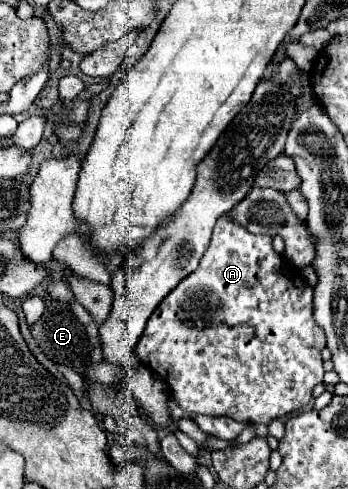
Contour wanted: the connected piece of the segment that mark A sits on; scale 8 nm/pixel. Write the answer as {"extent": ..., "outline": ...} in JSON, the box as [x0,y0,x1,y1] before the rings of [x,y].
{"extent":[136,215,326,423],"outline":[[[222,215],[214,227],[210,247],[202,255],[202,261],[194,273],[190,273],[180,285],[164,297],[164,301],[154,309],[152,317],[148,319],[148,325],[144,327],[144,333],[140,335],[140,341],[136,343],[136,355],[150,365],[150,369],[160,375],[160,379],[168,385],[170,397],[184,409],[196,415],[210,415],[210,417],[230,417],[234,421],[242,423],[270,423],[274,419],[282,419],[288,413],[294,413],[302,409],[312,399],[312,389],[322,383],[324,367],[322,367],[322,349],[326,347],[324,331],[316,325],[312,317],[312,287],[306,283],[304,277],[294,277],[290,265],[282,261],[282,257],[272,249],[272,237],[258,237],[248,233],[244,227],[230,221],[228,215]]]}

